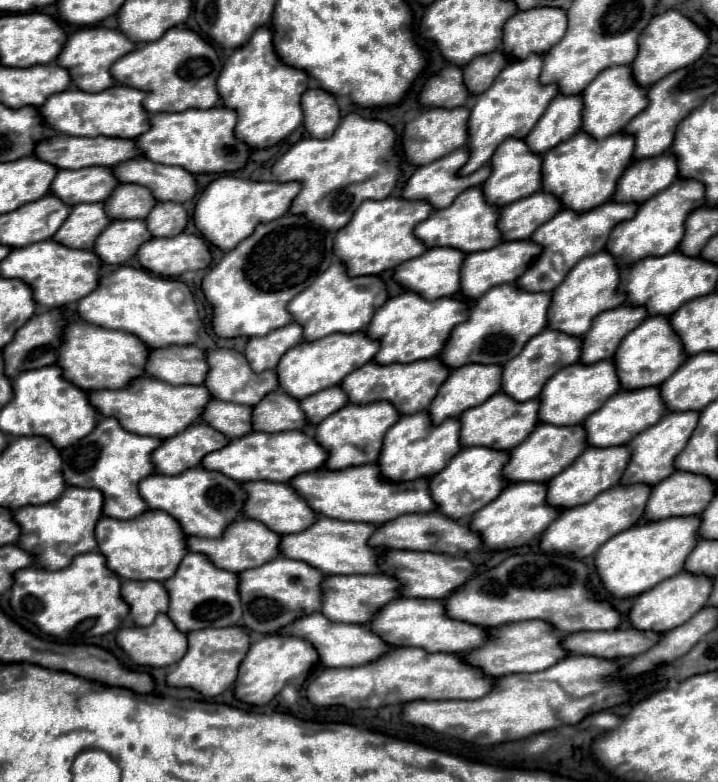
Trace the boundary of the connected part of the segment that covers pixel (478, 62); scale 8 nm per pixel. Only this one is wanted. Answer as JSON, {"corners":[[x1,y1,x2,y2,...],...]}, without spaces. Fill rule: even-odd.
{"corners":[[494,51,490,55,480,55,478,59,472,59,462,69,468,93,472,97,476,97,482,91,486,91,486,87,490,87,490,83,494,83,494,79,498,77,498,73,502,71,504,65,506,65,506,57,502,51]]}

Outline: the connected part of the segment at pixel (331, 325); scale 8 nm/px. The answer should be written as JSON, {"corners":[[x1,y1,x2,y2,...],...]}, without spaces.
{"corners":[[336,261,322,275,318,275,318,279,310,287,306,287,302,293,298,293,288,303,288,311,290,311,292,319,294,319,294,323,302,325,304,339,306,341,316,341,316,339,322,339,322,337,332,335,332,333,356,333,356,331,364,331,366,323,370,323,374,311,378,307,382,307,386,303,386,299,388,299,388,289,386,289,386,283,380,277,354,277,354,279,350,279,346,275,346,267]]}

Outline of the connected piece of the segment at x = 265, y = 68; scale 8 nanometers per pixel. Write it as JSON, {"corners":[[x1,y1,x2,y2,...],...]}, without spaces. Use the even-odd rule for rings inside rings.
{"corners":[[260,27,248,45,236,49,224,63,216,89,226,109,236,111,238,123,234,135,252,149,268,149,288,137,302,123,300,97,308,87,308,75,300,69,284,65,272,47,272,31]]}

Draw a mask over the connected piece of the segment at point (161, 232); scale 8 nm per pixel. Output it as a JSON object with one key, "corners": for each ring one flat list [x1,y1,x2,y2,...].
{"corners":[[158,201,144,221,152,237,172,237,182,233,188,223,188,213,180,203]]}

